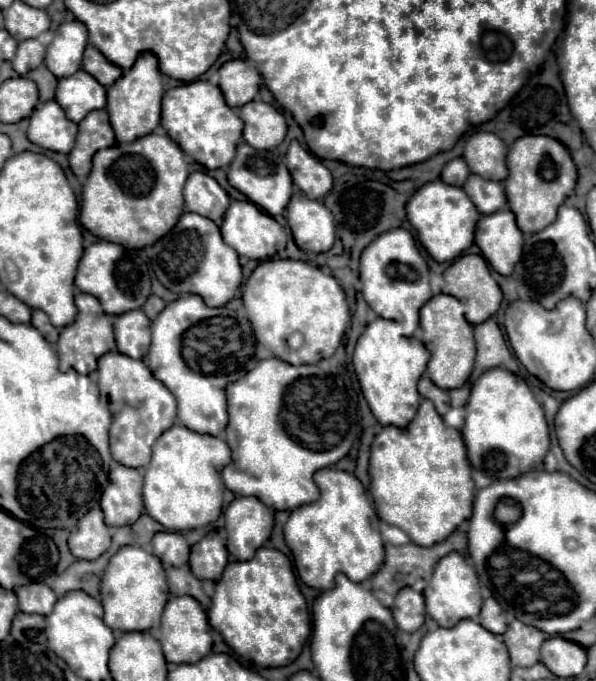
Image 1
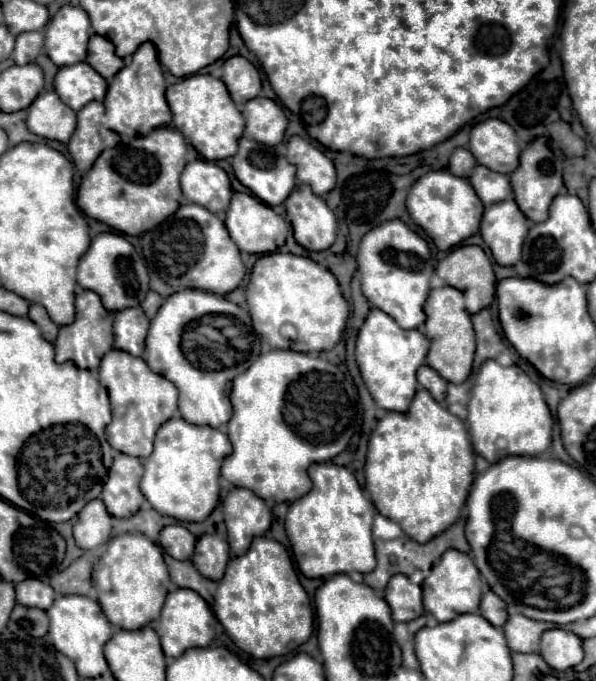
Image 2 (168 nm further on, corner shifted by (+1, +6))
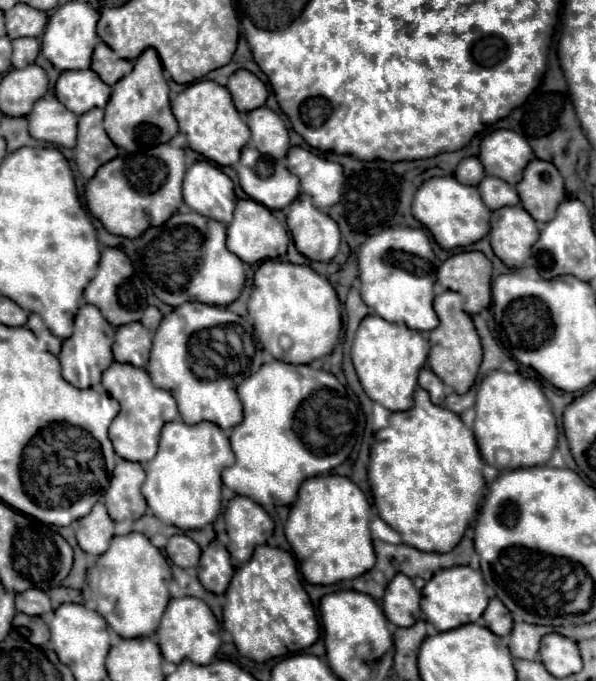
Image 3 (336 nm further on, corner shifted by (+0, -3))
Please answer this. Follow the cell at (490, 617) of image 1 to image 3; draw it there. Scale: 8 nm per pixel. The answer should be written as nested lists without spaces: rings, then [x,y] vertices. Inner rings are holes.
[[[493,598],[483,614],[483,624],[497,636],[507,636],[513,628],[511,612],[505,608],[505,604],[499,598]]]

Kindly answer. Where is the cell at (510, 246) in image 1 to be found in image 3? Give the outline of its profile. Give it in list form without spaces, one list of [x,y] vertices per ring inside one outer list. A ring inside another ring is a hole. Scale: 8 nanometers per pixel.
[[[523,206],[499,208],[493,212],[493,228],[489,238],[493,252],[509,268],[519,268],[529,258],[531,246],[539,238],[539,230]]]

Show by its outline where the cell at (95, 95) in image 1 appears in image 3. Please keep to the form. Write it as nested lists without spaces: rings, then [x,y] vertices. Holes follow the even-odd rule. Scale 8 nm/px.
[[[65,70],[57,80],[55,94],[61,104],[81,116],[89,108],[105,108],[111,86],[107,86],[93,70]]]

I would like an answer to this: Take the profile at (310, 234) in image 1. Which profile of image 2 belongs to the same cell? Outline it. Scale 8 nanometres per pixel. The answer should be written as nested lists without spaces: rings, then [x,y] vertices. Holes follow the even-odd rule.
[[[298,185],[284,201],[296,241],[310,251],[324,251],[336,239],[336,215],[308,185]]]

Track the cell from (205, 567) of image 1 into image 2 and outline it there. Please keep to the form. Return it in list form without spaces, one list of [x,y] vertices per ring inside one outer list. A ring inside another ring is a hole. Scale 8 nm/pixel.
[[[202,535],[196,543],[192,561],[200,575],[218,581],[222,579],[228,563],[228,543],[216,535]]]

